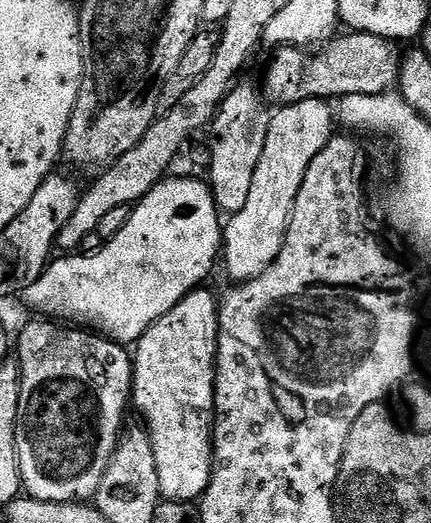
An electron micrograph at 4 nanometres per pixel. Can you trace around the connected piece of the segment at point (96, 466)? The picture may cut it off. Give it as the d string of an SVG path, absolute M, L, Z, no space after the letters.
M40 321L44 323L32 323L20 335L20 401L22 414L18 424L16 436L16 448L18 449L18 461L20 462L20 481L23 490L33 499L42 501L58 501L59 503L79 503L88 501L95 496L102 477L108 472L110 464L118 450L116 442L120 439L120 426L124 423L124 414L130 411L130 400L132 399L132 368L134 359L128 355L123 346L105 339L99 333L93 333L88 329L73 329L68 325L57 325L52 321Z

